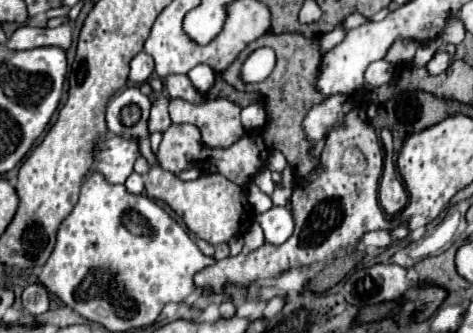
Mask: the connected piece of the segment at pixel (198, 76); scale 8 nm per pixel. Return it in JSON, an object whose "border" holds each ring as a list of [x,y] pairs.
{"border":[[[198,64],[194,69],[188,71],[188,77],[190,77],[192,85],[194,85],[202,95],[206,95],[206,93],[214,87],[214,83],[216,83],[216,79],[218,79],[218,73],[208,65]]]}

